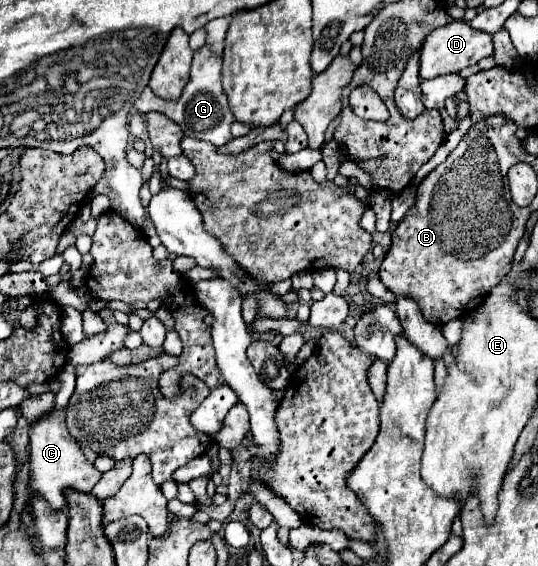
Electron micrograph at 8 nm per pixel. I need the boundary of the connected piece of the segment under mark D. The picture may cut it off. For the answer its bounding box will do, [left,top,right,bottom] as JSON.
[419,20,493,80]

